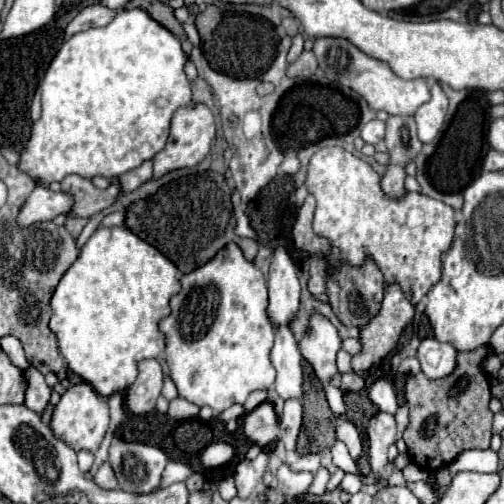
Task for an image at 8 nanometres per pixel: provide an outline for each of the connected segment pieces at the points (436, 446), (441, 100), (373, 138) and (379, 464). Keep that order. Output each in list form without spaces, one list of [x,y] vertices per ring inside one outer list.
[[[488,347],[460,351],[456,369],[442,379],[428,379],[424,373],[406,381],[406,401],[410,407],[410,425],[402,439],[410,449],[410,457],[426,471],[438,471],[452,463],[466,449],[488,449],[492,411],[488,409],[488,377],[482,373],[482,361]]]
[[[432,83],[430,93],[432,93],[430,101],[424,103],[414,115],[418,125],[418,139],[422,143],[430,143],[438,135],[446,117],[446,109],[448,109],[448,97],[444,95],[438,83]]]
[[[374,119],[374,121],[370,121],[370,123],[366,123],[364,125],[364,129],[362,129],[362,139],[364,139],[364,143],[370,143],[370,145],[376,145],[378,141],[382,141],[384,139],[384,131],[386,131],[386,125],[382,123],[382,121],[378,121],[378,119]]]
[[[378,413],[368,423],[368,441],[370,441],[370,465],[372,473],[382,477],[388,465],[388,447],[396,441],[396,419],[390,413]]]

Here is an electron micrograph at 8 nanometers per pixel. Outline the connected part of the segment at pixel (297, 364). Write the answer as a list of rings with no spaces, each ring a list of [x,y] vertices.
[[[280,325],[276,329],[276,341],[270,351],[270,359],[278,373],[276,393],[282,399],[302,397],[302,355],[288,325]]]

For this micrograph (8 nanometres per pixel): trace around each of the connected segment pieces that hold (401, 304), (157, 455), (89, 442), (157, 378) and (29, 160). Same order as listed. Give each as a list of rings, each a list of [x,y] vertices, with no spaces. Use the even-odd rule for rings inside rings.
[[[386,283],[386,287],[384,287],[384,299],[380,303],[380,311],[376,313],[376,317],[372,317],[360,329],[358,341],[360,341],[362,349],[356,355],[352,355],[352,369],[354,369],[354,373],[358,373],[362,377],[368,377],[370,369],[374,365],[378,365],[382,359],[386,359],[396,349],[402,331],[412,323],[412,319],[414,319],[414,305],[406,299],[404,291],[398,287],[398,283]]]
[[[114,441],[108,463],[114,469],[118,485],[128,493],[152,493],[168,463],[164,451],[144,443]]]
[[[88,383],[72,385],[60,397],[58,405],[54,405],[52,419],[50,419],[50,431],[54,433],[56,439],[64,441],[76,453],[82,449],[94,453],[98,449],[98,445],[102,443],[106,429],[108,429],[108,401],[106,401],[106,397],[98,395]]]
[[[146,359],[138,365],[138,379],[126,391],[124,403],[132,413],[142,415],[156,407],[160,391],[162,391],[162,367],[156,359]]]
[[[120,9],[108,25],[76,33],[56,53],[42,79],[42,113],[32,125],[26,147],[20,151],[18,169],[28,173],[38,185],[48,187],[70,173],[86,179],[96,175],[106,179],[120,177],[152,159],[166,145],[174,111],[192,103],[184,65],[186,53],[180,41],[154,21],[146,9]]]

